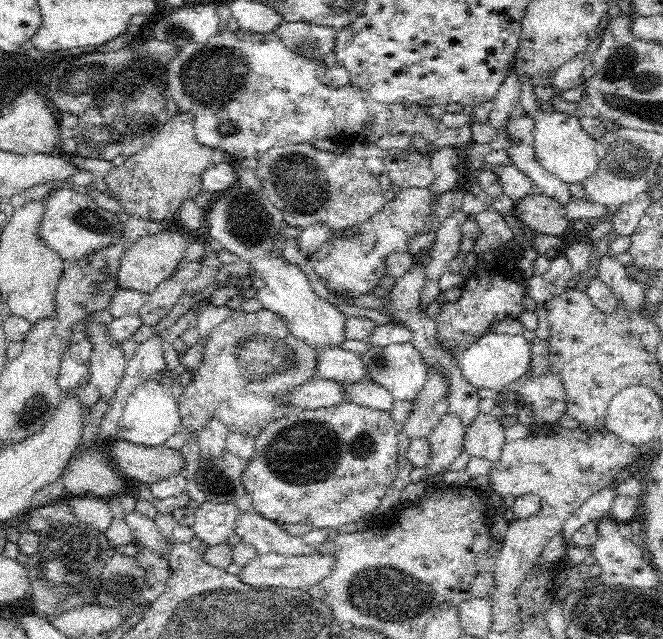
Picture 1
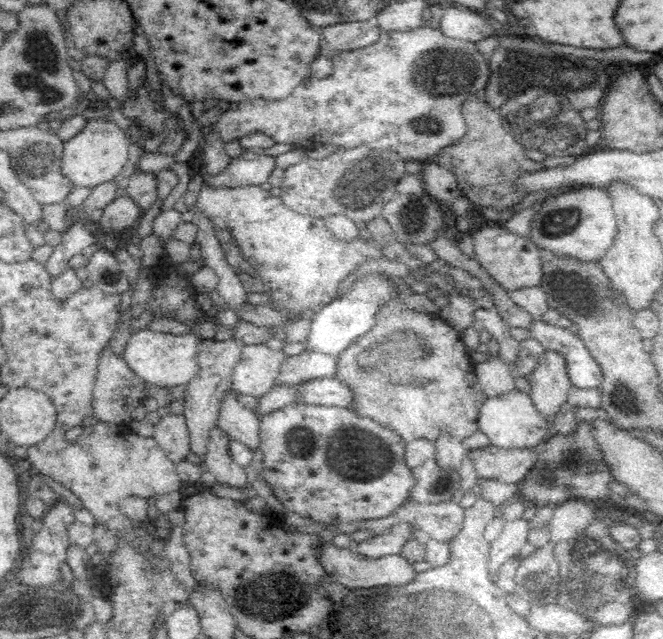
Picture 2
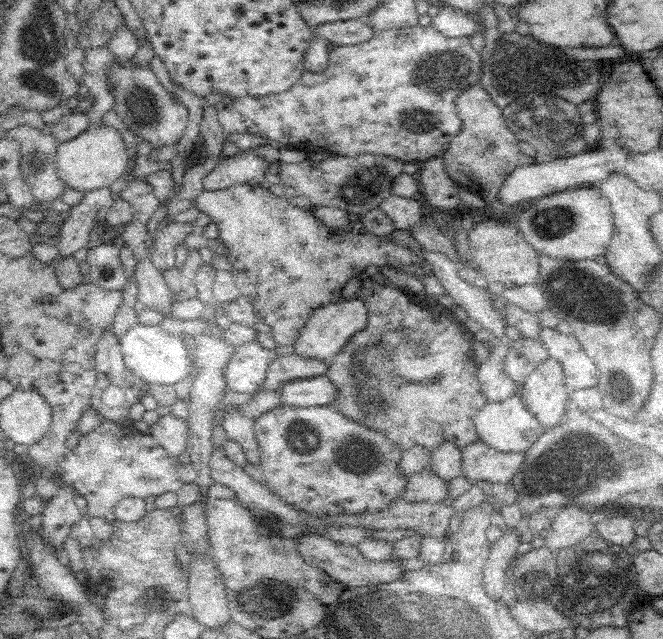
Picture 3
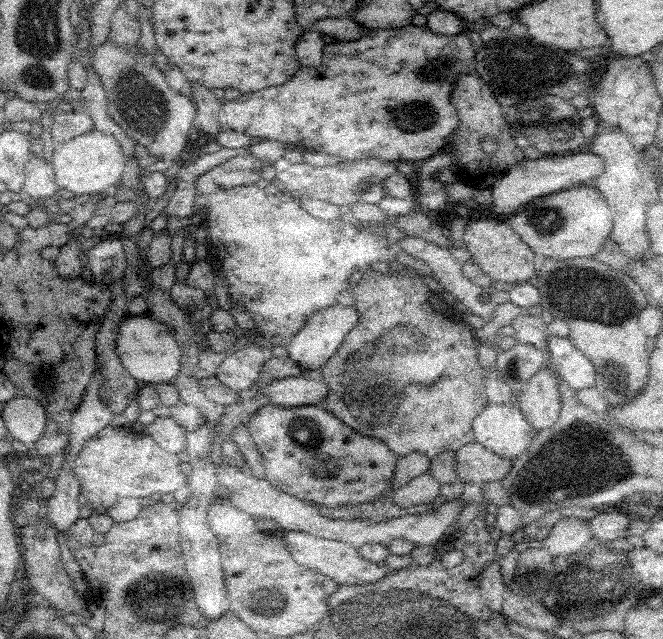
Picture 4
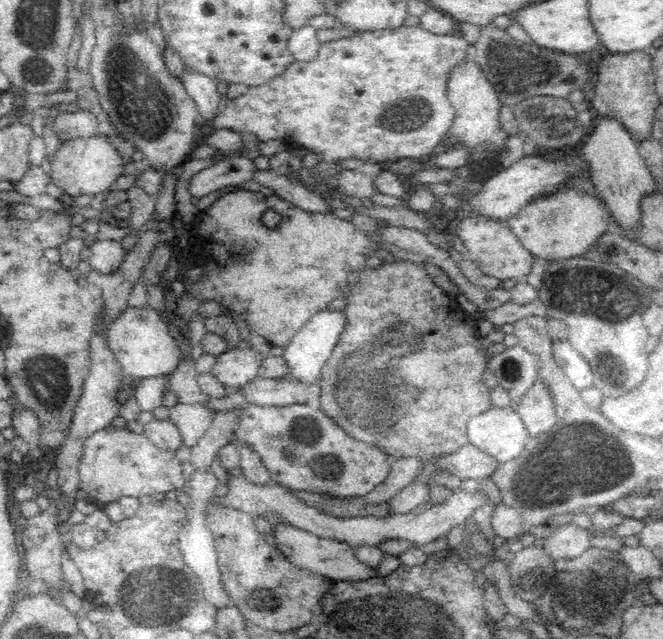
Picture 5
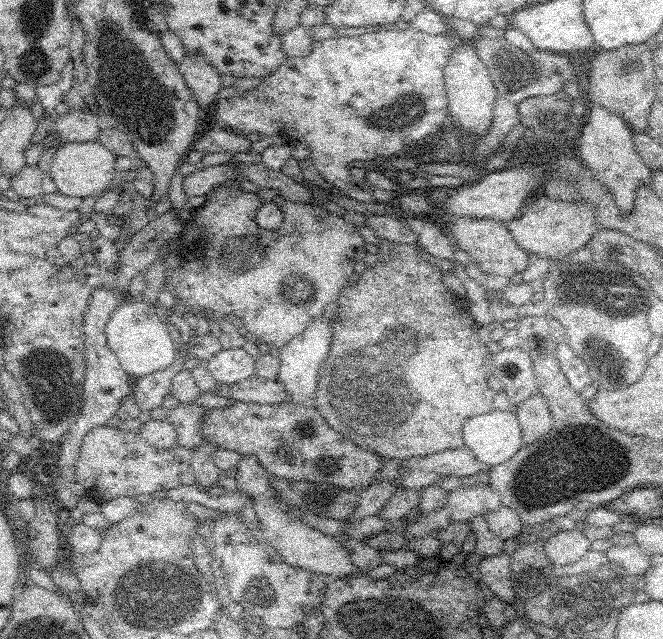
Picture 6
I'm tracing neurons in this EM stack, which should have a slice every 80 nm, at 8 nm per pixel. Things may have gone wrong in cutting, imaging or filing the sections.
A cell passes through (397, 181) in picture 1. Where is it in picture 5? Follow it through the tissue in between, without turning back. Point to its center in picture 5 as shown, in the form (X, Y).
(233, 171)

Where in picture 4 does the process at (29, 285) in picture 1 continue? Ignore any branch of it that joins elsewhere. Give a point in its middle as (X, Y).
(627, 185)

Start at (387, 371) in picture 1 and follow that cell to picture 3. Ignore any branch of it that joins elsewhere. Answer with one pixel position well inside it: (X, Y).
(245, 371)

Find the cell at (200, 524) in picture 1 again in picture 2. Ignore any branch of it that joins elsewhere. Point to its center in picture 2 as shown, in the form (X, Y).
(443, 521)

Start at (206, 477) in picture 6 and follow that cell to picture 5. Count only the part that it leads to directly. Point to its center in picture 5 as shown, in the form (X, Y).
(203, 453)

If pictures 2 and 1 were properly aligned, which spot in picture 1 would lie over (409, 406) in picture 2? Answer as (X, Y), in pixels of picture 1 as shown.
(253, 406)

